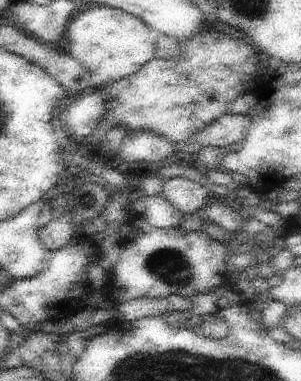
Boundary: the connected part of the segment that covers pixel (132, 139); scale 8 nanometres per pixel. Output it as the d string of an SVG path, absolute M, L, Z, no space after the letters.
M152 130L126 132L116 161L146 162L158 164L174 154L174 142Z

